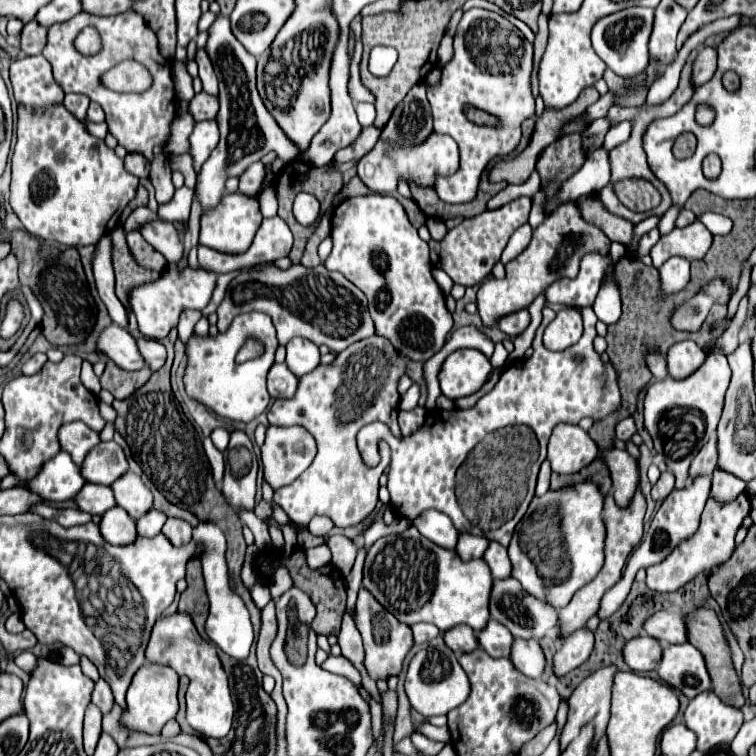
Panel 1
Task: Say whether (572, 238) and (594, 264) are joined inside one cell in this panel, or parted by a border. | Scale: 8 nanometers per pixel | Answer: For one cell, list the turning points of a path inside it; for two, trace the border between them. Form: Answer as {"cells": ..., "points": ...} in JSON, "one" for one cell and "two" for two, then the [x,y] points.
{"cells":"two","points":[[578,275],[580,270],[581,258],[584,258],[585,254],[607,254]]}

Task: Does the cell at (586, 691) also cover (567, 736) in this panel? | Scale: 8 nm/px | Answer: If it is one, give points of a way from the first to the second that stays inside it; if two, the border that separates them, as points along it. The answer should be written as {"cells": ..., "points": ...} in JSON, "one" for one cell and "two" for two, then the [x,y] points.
{"cells":"one","points":[[580,714]]}

